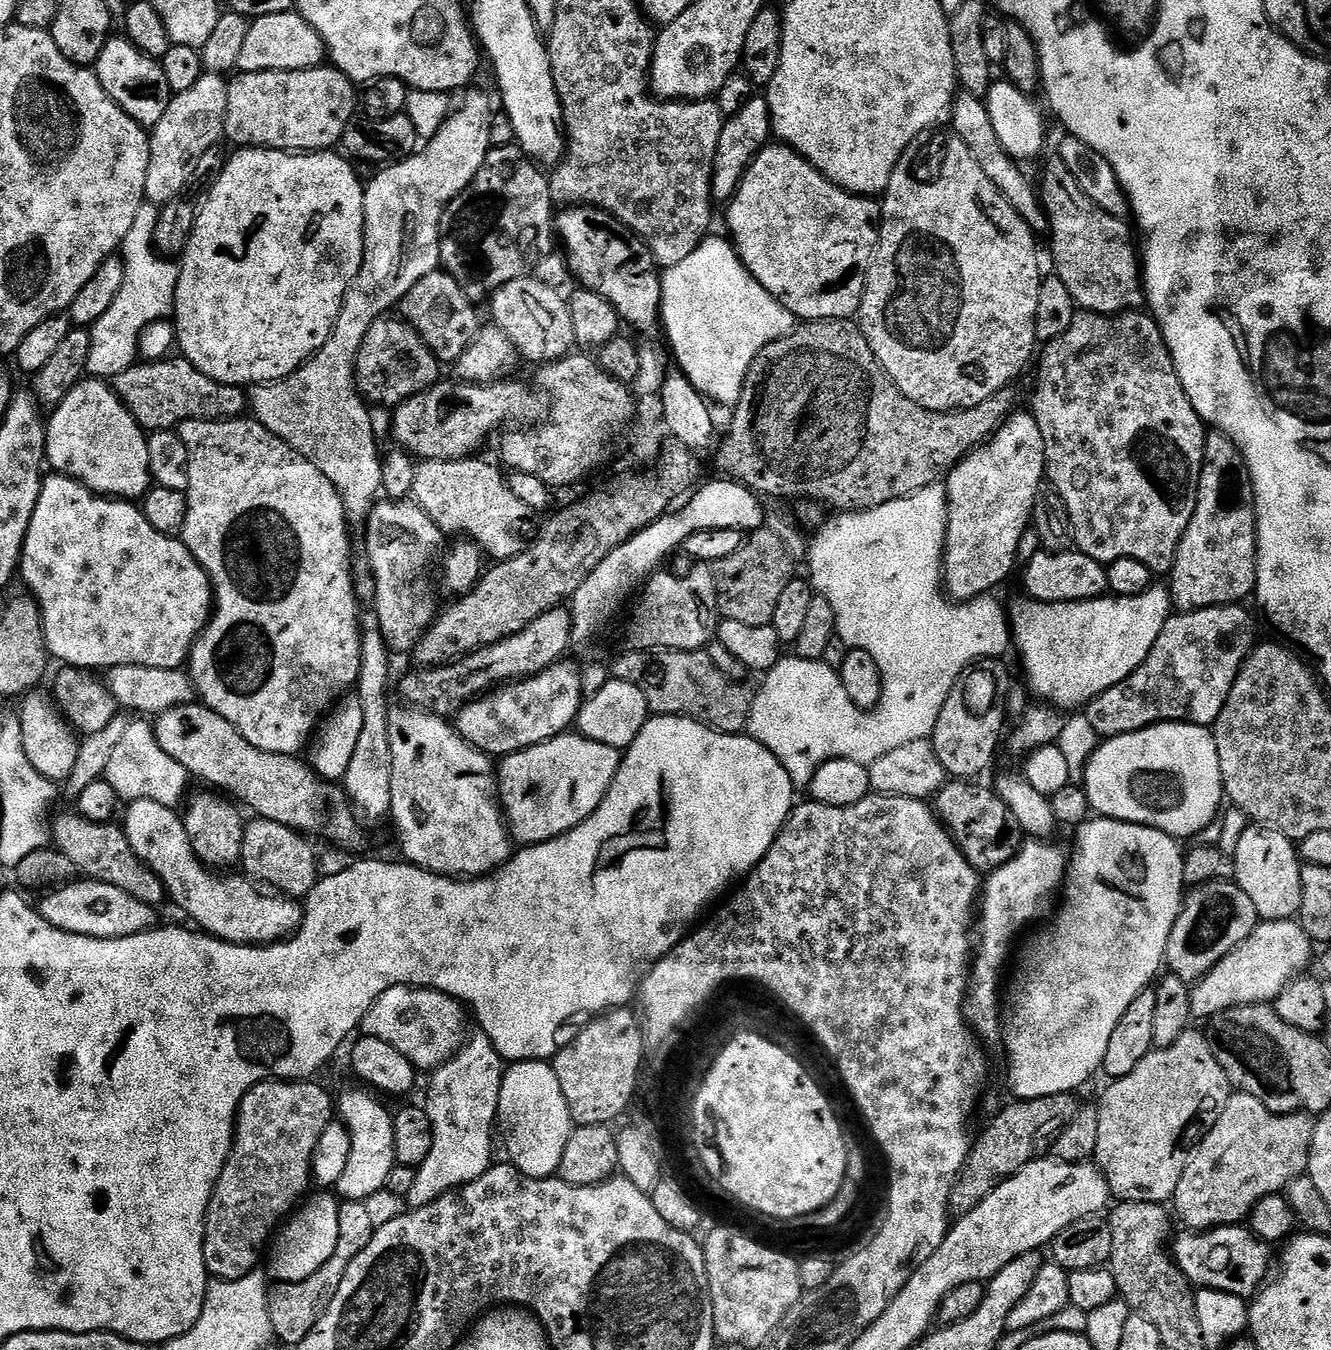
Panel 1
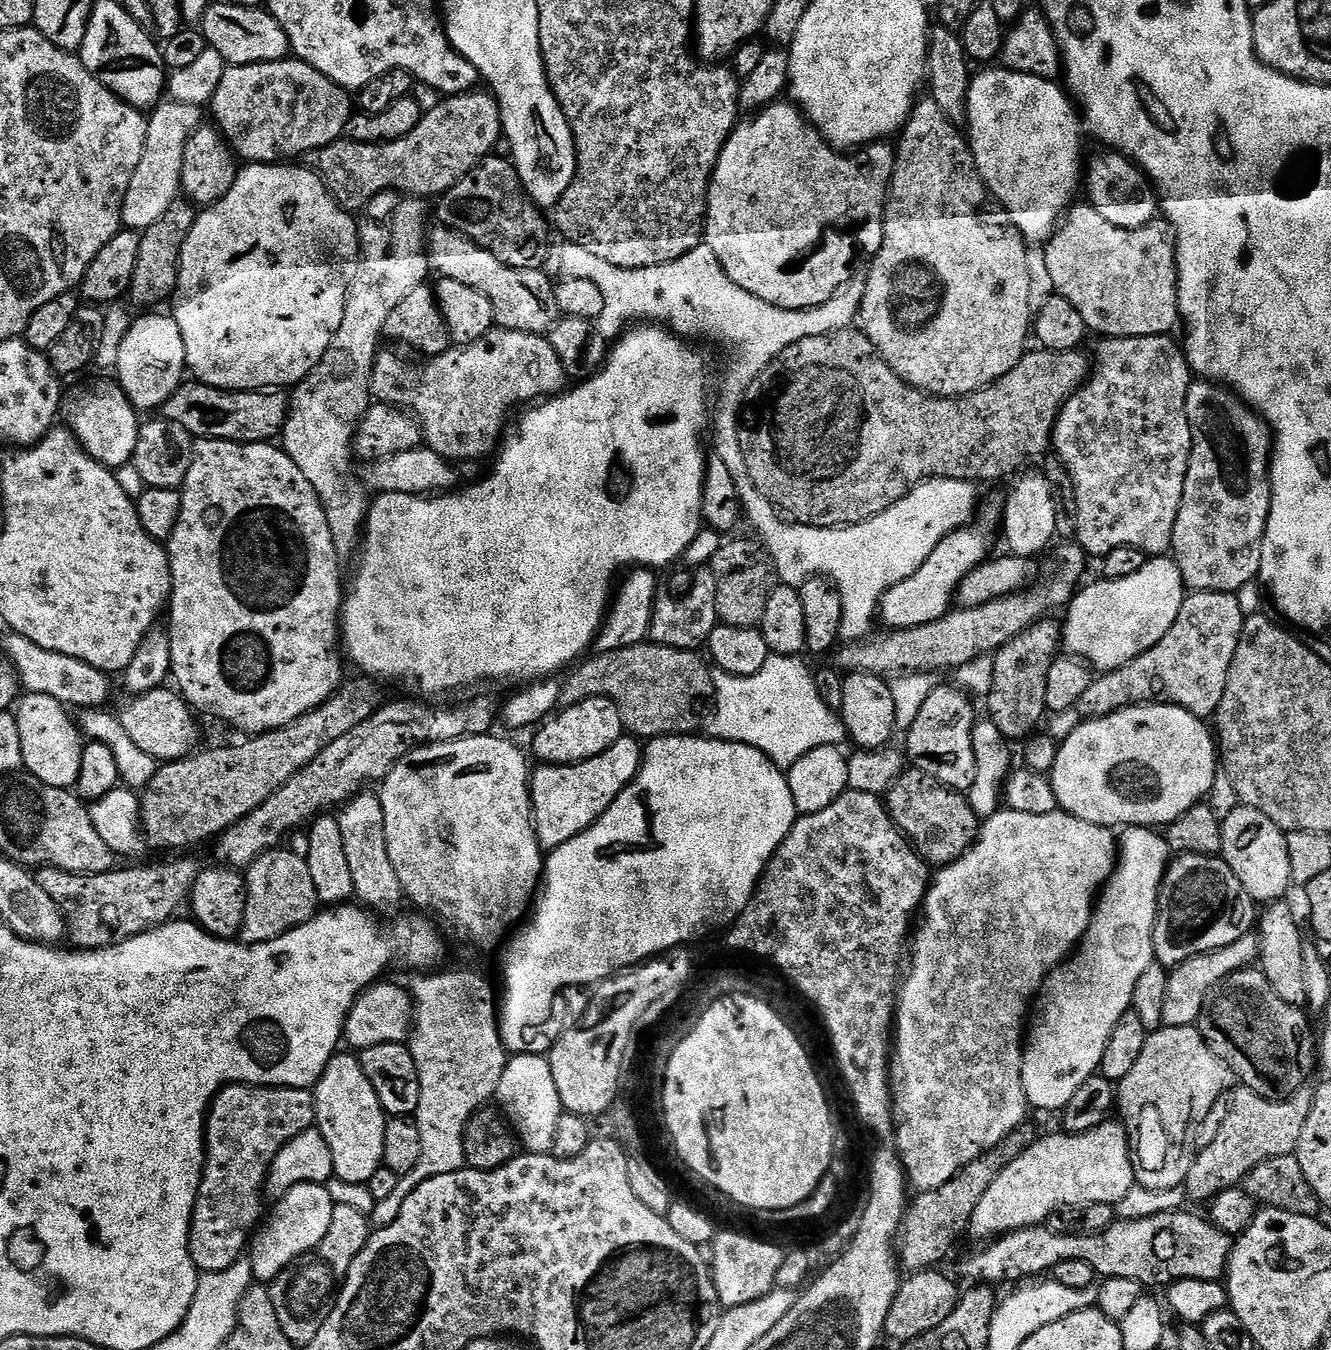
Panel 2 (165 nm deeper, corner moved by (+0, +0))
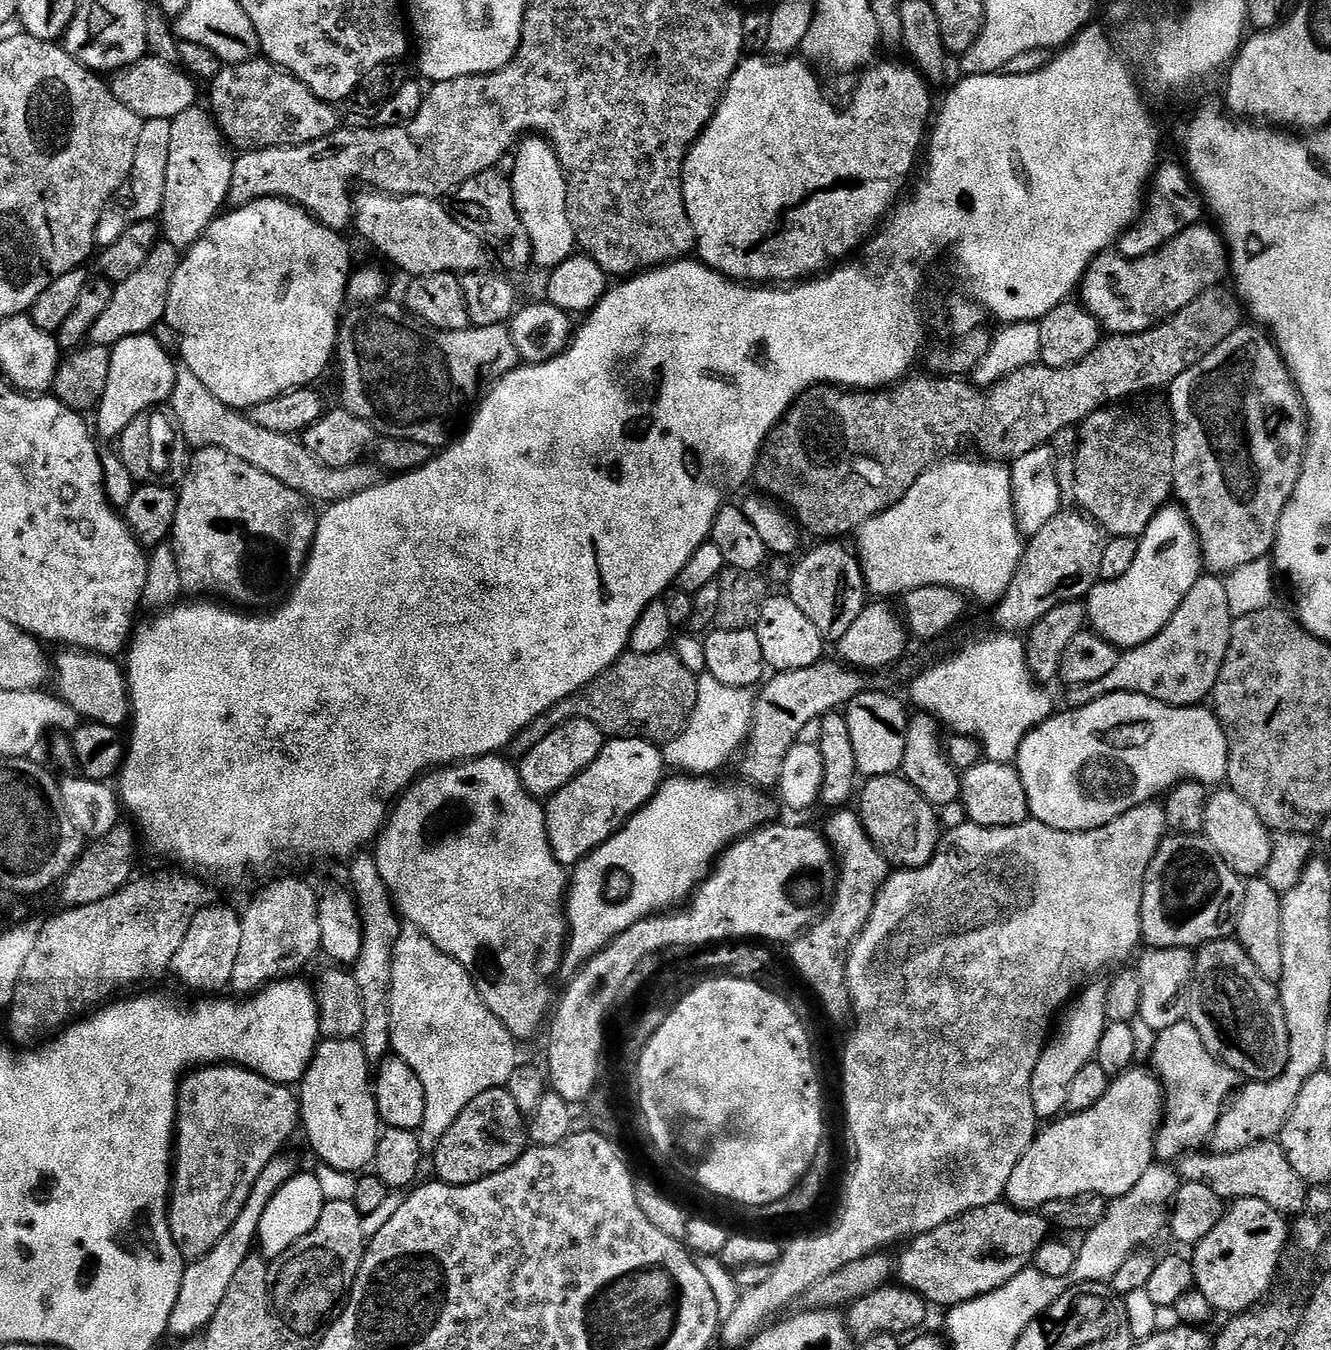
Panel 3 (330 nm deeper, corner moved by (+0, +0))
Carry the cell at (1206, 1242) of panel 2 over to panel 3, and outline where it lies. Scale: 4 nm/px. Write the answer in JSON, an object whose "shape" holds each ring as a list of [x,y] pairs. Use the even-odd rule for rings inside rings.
{"shape":[[[1007,1202],[982,1206],[978,1210],[970,1210],[958,1218],[954,1218],[950,1222],[938,1226],[934,1230],[923,1232],[921,1236],[915,1237],[915,1239],[907,1245],[909,1248],[906,1249],[897,1260],[894,1260],[894,1276],[895,1279],[896,1276],[900,1279],[897,1281],[899,1281],[903,1287],[907,1288],[909,1292],[919,1292],[920,1295],[928,1301],[929,1305],[936,1306],[936,1304],[941,1304],[944,1310],[951,1310],[955,1308],[956,1305],[964,1303],[965,1300],[972,1300],[975,1296],[985,1296],[994,1290],[998,1290],[1002,1286],[1006,1286],[1006,1282],[1010,1282],[1018,1274],[1022,1274],[1024,1269],[1035,1261],[1036,1251],[1044,1245],[1044,1241],[1049,1239],[1049,1236],[1050,1225],[1048,1221],[1044,1219],[1043,1215],[1037,1214],[1035,1211],[1021,1210]]]}

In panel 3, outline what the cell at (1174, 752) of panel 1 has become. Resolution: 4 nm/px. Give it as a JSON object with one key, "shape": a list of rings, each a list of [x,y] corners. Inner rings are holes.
{"shape":[[[1115,692],[1109,696],[1103,696],[1097,700],[1092,700],[1089,704],[1084,704],[1081,708],[1068,708],[1064,712],[1057,711],[1055,714],[1043,720],[1038,727],[1033,728],[1026,734],[1026,738],[1020,744],[1016,752],[1014,767],[1022,778],[1022,786],[1026,790],[1028,799],[1028,811],[1031,819],[1038,824],[1045,824],[1054,830],[1063,832],[1089,832],[1098,826],[1106,826],[1114,818],[1126,814],[1138,804],[1146,804],[1157,799],[1156,796],[1167,793],[1176,787],[1181,780],[1198,780],[1205,786],[1220,786],[1228,778],[1228,754],[1230,751],[1230,740],[1225,729],[1211,711],[1207,712],[1207,707],[1193,706],[1191,708],[1171,708],[1169,704],[1163,704],[1157,700],[1146,698],[1137,692]]]}

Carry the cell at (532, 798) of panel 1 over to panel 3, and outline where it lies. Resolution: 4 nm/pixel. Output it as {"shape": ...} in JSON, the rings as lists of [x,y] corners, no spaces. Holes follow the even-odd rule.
{"shape":[[[629,735],[609,739],[589,768],[547,797],[546,830],[558,862],[575,866],[585,860],[595,848],[620,831],[639,808],[656,797],[665,776],[663,751],[653,741]]]}

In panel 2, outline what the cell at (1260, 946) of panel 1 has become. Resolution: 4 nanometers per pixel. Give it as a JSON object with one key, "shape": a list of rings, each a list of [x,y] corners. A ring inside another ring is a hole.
{"shape":[[[1249,934],[1238,938],[1238,942],[1230,942],[1230,946],[1222,946],[1218,950],[1198,954],[1171,969],[1168,974],[1168,985],[1166,986],[1166,1002],[1162,1006],[1164,1027],[1193,1027],[1199,1021],[1200,1011],[1204,1005],[1204,997],[1230,974],[1241,972],[1242,969],[1255,965],[1259,950],[1259,939],[1255,935]]]}

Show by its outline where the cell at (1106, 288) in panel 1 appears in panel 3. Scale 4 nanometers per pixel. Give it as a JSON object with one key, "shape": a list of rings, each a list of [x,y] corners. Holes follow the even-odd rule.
{"shape":[[[1207,223],[1191,224],[1182,234],[1178,234],[1168,244],[1162,248],[1157,248],[1150,256],[1138,256],[1129,258],[1119,254],[1105,254],[1096,257],[1088,266],[1087,272],[1084,274],[1084,279],[1078,289],[1079,299],[1082,301],[1085,308],[1100,321],[1101,325],[1109,333],[1119,334],[1121,336],[1133,336],[1135,332],[1144,332],[1147,328],[1154,328],[1158,324],[1163,324],[1165,320],[1169,320],[1174,314],[1178,314],[1178,310],[1182,310],[1186,306],[1190,306],[1190,302],[1194,302],[1194,298],[1198,298],[1198,294],[1202,294],[1205,288],[1215,288],[1221,283],[1223,276],[1227,277],[1230,272],[1230,253],[1222,239],[1221,233],[1215,227],[1207,228]]]}

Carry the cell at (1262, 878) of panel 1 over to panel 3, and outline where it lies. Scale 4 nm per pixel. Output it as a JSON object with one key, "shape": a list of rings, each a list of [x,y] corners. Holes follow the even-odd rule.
{"shape":[[[1216,790],[1208,797],[1204,815],[1203,835],[1218,850],[1218,854],[1242,878],[1256,878],[1270,862],[1273,833],[1264,825],[1249,800],[1243,800],[1231,790]]]}

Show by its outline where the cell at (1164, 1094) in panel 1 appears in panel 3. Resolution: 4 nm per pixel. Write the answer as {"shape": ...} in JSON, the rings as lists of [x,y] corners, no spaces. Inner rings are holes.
{"shape":[[[1191,1022],[1170,1026],[1155,1040],[1152,1056],[1156,1059],[1155,1067],[1162,1077],[1166,1097],[1166,1111],[1160,1131],[1156,1133],[1156,1155],[1161,1161],[1172,1162],[1189,1150],[1199,1149],[1203,1145],[1200,1143],[1211,1137],[1234,1090],[1241,1087],[1242,1077],[1212,1055]]]}

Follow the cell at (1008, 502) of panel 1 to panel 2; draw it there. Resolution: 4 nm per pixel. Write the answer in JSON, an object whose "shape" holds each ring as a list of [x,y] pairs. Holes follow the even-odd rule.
{"shape":[[[999,503],[988,504],[983,508],[984,505],[979,509],[974,522],[969,522],[963,528],[942,538],[942,542],[934,546],[930,558],[926,558],[926,562],[922,562],[922,566],[918,566],[918,570],[914,570],[910,578],[886,590],[878,609],[879,623],[881,620],[885,624],[883,626],[885,629],[926,626],[942,618],[947,612],[953,611],[956,591],[962,578],[966,578],[970,570],[974,570],[979,564],[989,559],[991,552],[988,551],[992,548],[992,535],[995,532],[997,535],[1002,524],[1002,508]]]}

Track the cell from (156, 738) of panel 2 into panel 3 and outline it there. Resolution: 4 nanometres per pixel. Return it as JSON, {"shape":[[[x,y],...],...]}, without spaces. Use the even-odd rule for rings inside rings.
{"shape":[[[64,650],[57,660],[54,660],[54,672],[56,668],[56,688],[55,695],[68,703],[69,709],[76,712],[85,721],[94,724],[105,724],[111,728],[120,730],[129,723],[130,701],[128,698],[128,677],[125,669],[116,665],[117,661],[111,656],[101,656],[98,652],[86,652],[83,650]]]}

